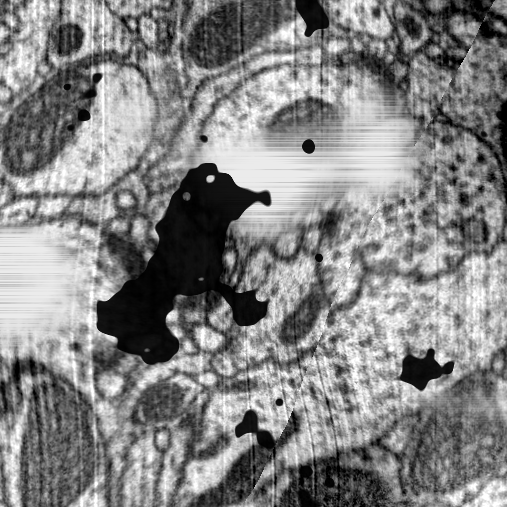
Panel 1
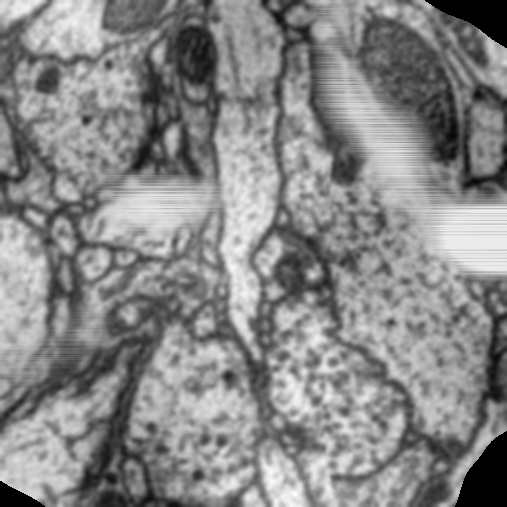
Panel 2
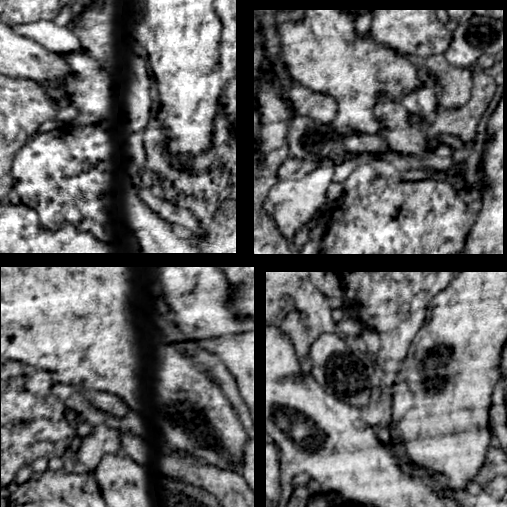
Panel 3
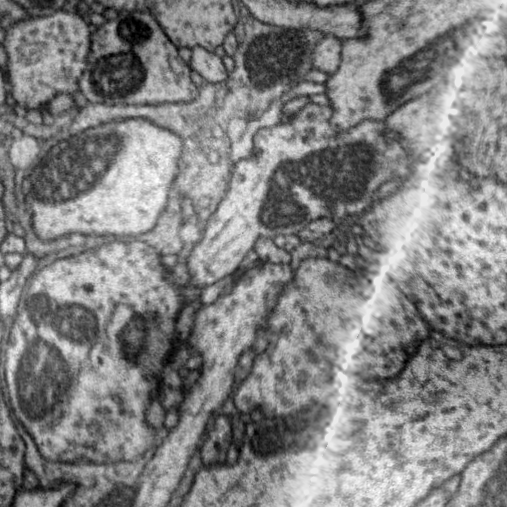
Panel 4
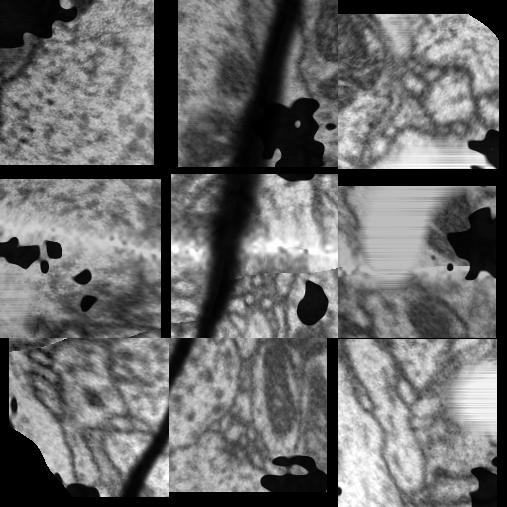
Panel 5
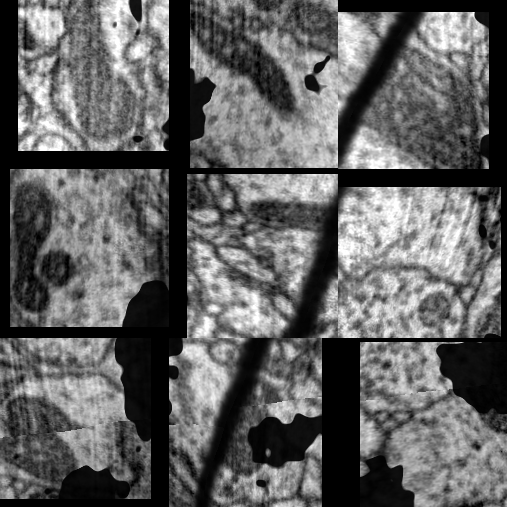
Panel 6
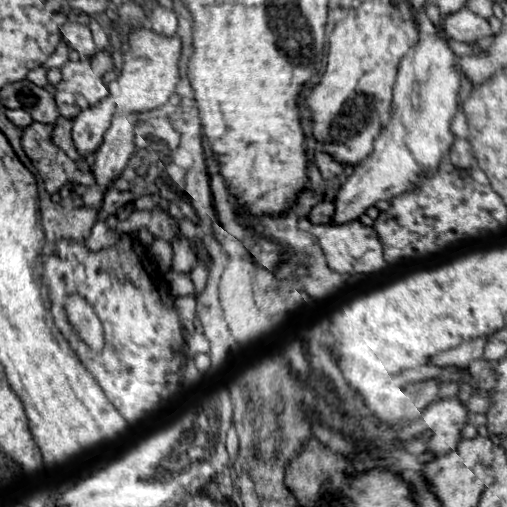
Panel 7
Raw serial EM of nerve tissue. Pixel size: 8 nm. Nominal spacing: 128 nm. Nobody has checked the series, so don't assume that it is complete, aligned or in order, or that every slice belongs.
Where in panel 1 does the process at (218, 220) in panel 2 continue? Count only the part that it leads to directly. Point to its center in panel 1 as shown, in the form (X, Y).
(222, 314)

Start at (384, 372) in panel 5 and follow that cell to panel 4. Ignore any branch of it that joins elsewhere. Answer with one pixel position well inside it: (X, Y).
(327, 51)

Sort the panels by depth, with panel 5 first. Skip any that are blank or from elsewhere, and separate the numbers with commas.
5, 4, 6, 1, 2, 3, 7

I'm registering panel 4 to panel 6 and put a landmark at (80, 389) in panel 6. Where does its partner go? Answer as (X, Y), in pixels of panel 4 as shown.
(127, 211)

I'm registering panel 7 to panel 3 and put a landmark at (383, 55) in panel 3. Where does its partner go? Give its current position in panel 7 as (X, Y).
(113, 111)

